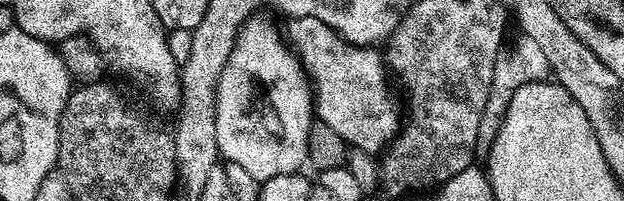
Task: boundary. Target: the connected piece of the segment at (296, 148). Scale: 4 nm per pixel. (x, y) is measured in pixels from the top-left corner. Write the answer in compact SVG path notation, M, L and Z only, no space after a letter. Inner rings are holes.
M262 17L249 18L242 27L232 48L232 56L228 56L224 72L220 72L220 84L216 92L216 140L219 155L226 162L240 164L240 168L252 172L252 176L259 180L293 174L303 169L302 162L304 166L307 161L308 132L316 121L312 87L302 63L284 41L279 27L277 30L268 19Z

